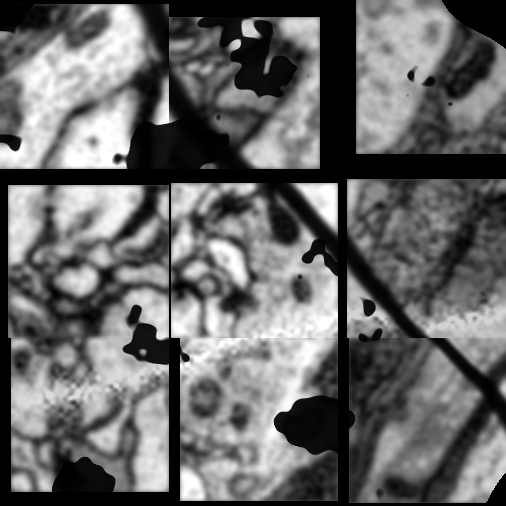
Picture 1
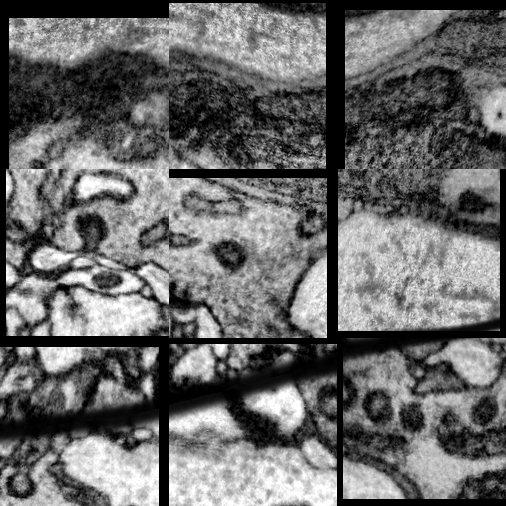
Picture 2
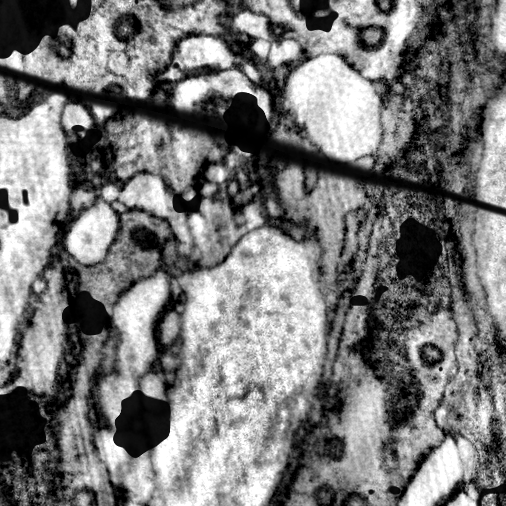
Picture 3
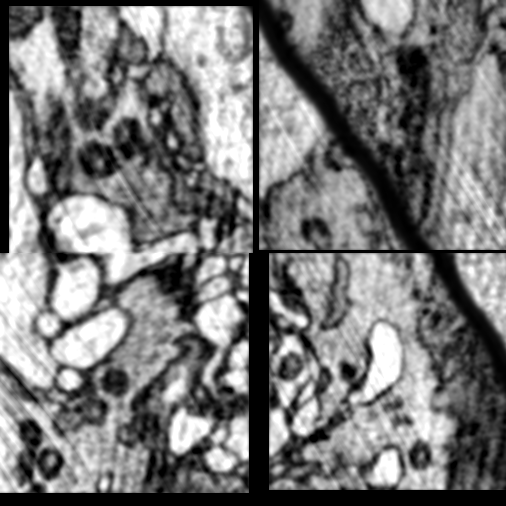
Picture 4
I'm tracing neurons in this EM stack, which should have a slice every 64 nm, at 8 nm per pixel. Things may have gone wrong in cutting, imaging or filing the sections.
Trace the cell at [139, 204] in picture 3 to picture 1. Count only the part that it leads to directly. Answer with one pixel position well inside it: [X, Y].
[180, 195]

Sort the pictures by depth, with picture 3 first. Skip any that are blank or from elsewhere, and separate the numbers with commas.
3, 4, 2, 1

